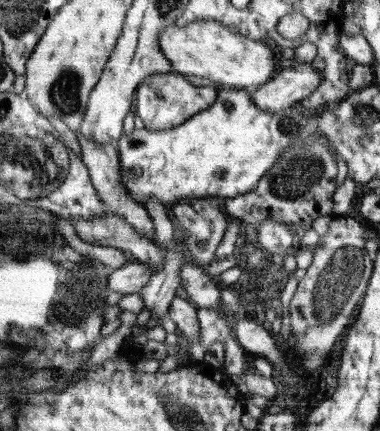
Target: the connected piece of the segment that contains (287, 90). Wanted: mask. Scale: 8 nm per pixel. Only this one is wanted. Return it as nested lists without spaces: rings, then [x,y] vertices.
[[[313,64],[294,65],[258,87],[252,100],[262,112],[282,112],[314,92],[318,83],[319,73]]]

